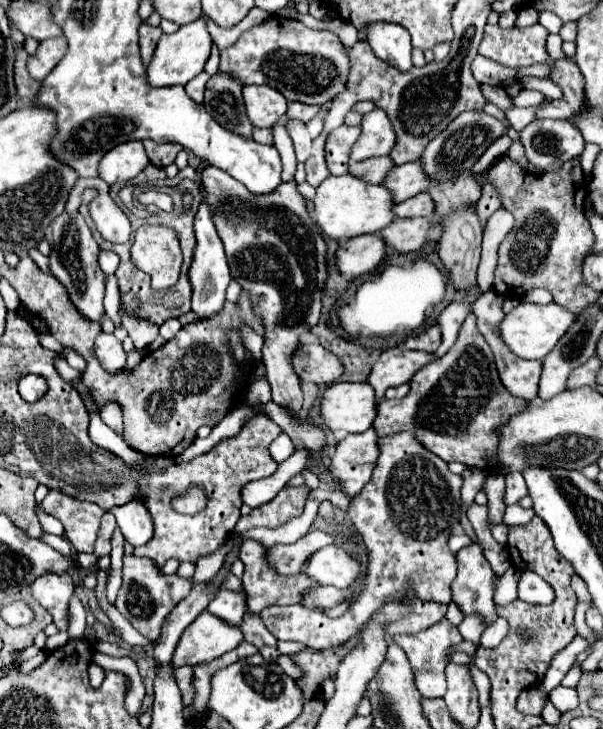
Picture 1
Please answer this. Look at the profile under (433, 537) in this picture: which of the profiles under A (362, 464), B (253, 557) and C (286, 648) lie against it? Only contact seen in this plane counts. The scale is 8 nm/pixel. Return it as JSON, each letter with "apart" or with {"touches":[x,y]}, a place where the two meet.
{"A":{"touches":[373,469]},"B":{"touches":[280,602]},"C":{"touches":[294,641]}}

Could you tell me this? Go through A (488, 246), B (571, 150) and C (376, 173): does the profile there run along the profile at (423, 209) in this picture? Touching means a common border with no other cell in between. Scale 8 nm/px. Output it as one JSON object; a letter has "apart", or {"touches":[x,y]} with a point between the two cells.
{"A":"apart","B":"apart","C":"apart"}

